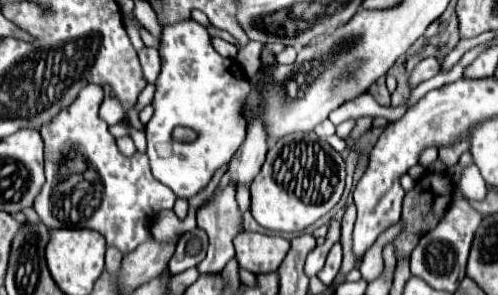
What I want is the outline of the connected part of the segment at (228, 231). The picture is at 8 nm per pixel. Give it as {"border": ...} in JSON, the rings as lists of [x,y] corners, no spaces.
{"border":[[[229,183],[227,187],[223,187],[205,207],[199,207],[197,211],[197,227],[203,227],[209,235],[209,251],[207,257],[197,265],[199,273],[221,273],[223,267],[227,265],[227,261],[231,257],[235,257],[235,249],[233,249],[233,239],[237,233],[241,233],[241,211],[239,205],[235,201],[235,187]]]}

